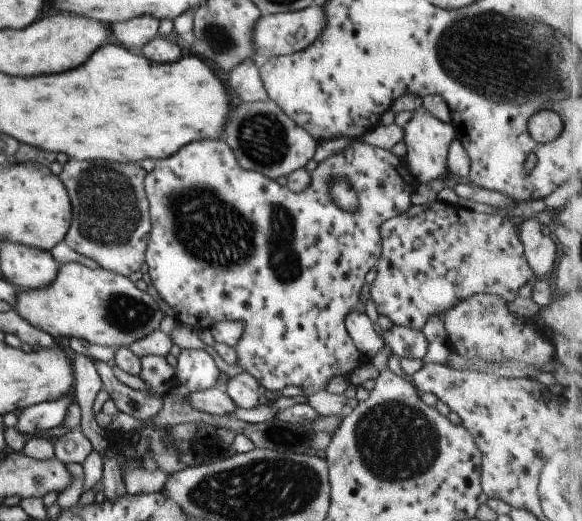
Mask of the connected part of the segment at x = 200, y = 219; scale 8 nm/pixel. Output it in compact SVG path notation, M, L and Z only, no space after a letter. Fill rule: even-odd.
M353 138L342 151L324 161L317 163L317 168L310 172L308 185L298 193L291 192L286 186L280 186L274 180L267 178L258 172L244 171L236 161L233 150L227 143L218 141L194 141L186 145L184 149L177 150L176 155L164 158L164 161L155 161L155 166L150 173L145 172L144 191L149 203L149 220L151 223L146 242L144 259L148 266L148 275L152 287L162 301L168 305L174 318L182 325L193 328L195 331L210 329L215 323L221 321L243 321L245 328L234 345L236 354L235 364L242 367L256 379L256 382L267 391L281 391L284 387L298 387L302 393L310 396L320 392L328 385L326 379L334 376L348 380L348 375L365 363L369 357L356 350L356 346L346 333L343 317L348 310L354 310L359 291L364 283L364 275L377 265L378 256L381 252L380 233L377 232L379 225L387 219L396 217L396 214L404 213L411 204L410 196L416 187L416 181L407 168L404 159L395 157L389 150L374 147ZM342 180L347 182L356 196L357 204L355 212L347 212L340 209L331 198L331 182Z

